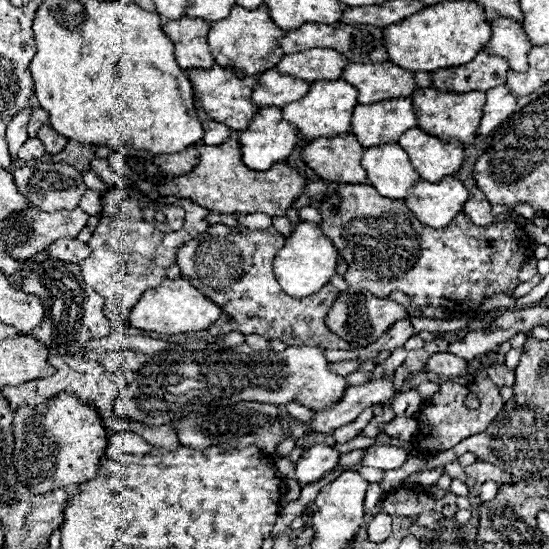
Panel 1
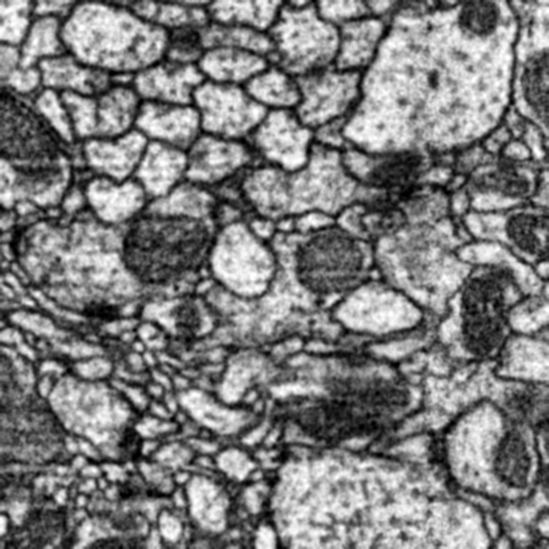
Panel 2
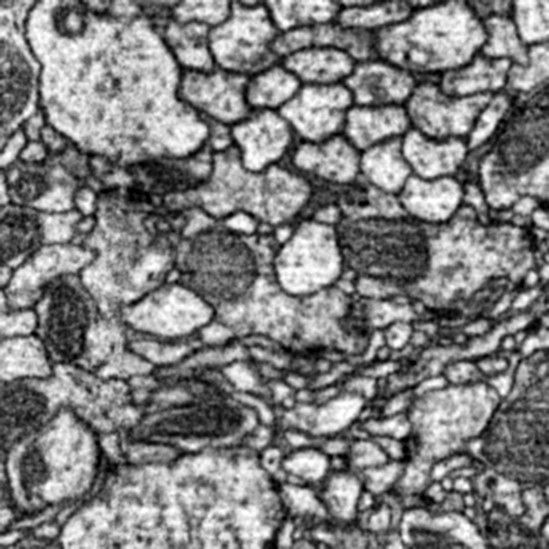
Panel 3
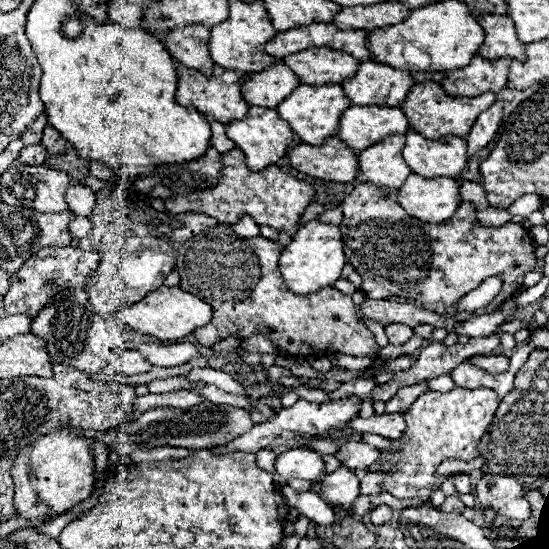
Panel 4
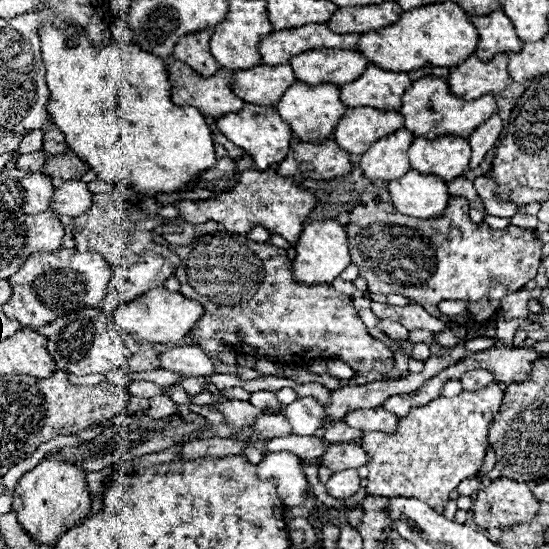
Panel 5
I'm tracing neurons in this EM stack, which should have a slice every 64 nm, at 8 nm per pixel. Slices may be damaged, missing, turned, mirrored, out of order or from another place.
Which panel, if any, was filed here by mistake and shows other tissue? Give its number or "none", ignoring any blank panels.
none

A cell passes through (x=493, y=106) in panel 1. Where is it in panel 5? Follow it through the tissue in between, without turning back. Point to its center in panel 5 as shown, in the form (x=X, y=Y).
(x=484, y=139)

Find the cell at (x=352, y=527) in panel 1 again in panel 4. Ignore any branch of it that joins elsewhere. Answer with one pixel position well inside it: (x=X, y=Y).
(x=340, y=488)

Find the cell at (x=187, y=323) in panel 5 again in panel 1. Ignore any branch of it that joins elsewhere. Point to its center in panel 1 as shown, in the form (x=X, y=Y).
(x=176, y=307)

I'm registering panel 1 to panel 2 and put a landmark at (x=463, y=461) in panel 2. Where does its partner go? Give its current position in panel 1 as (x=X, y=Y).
(x=85, y=461)

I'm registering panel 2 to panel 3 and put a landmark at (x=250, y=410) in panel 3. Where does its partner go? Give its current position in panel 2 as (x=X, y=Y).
(x=298, y=410)

